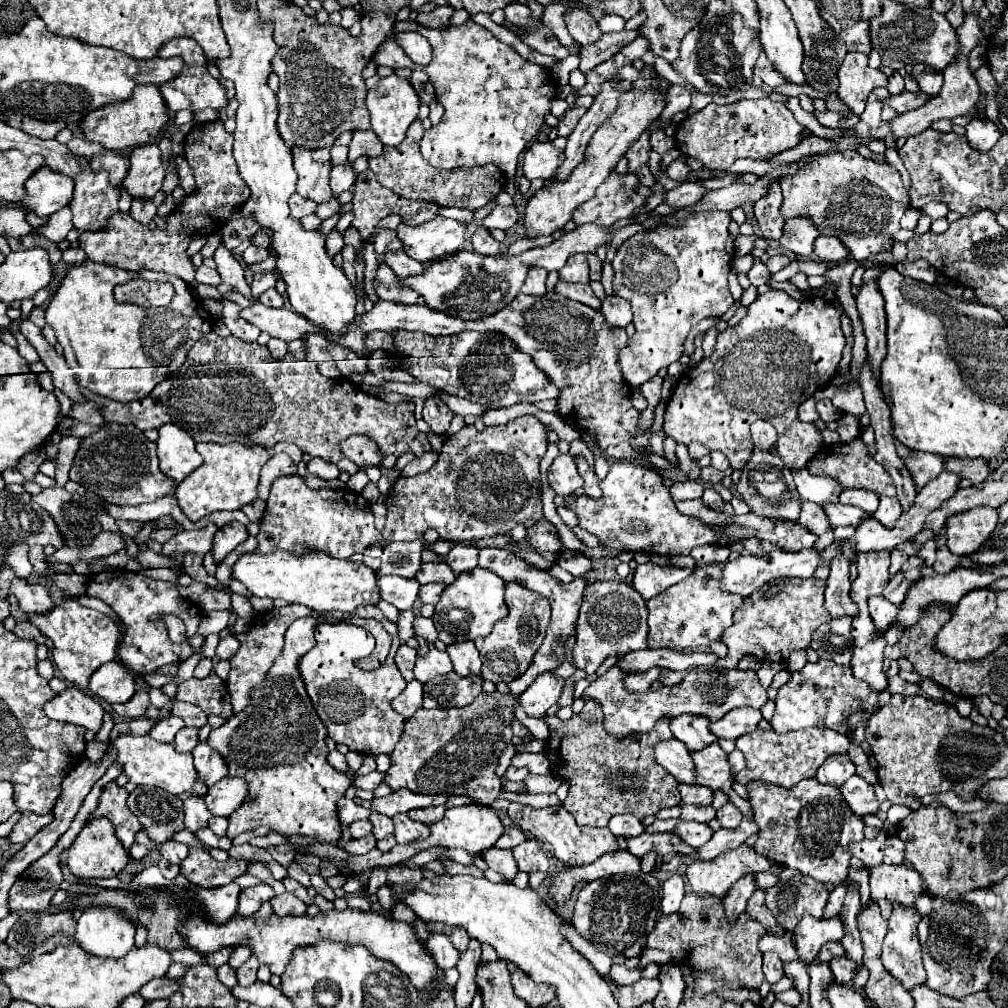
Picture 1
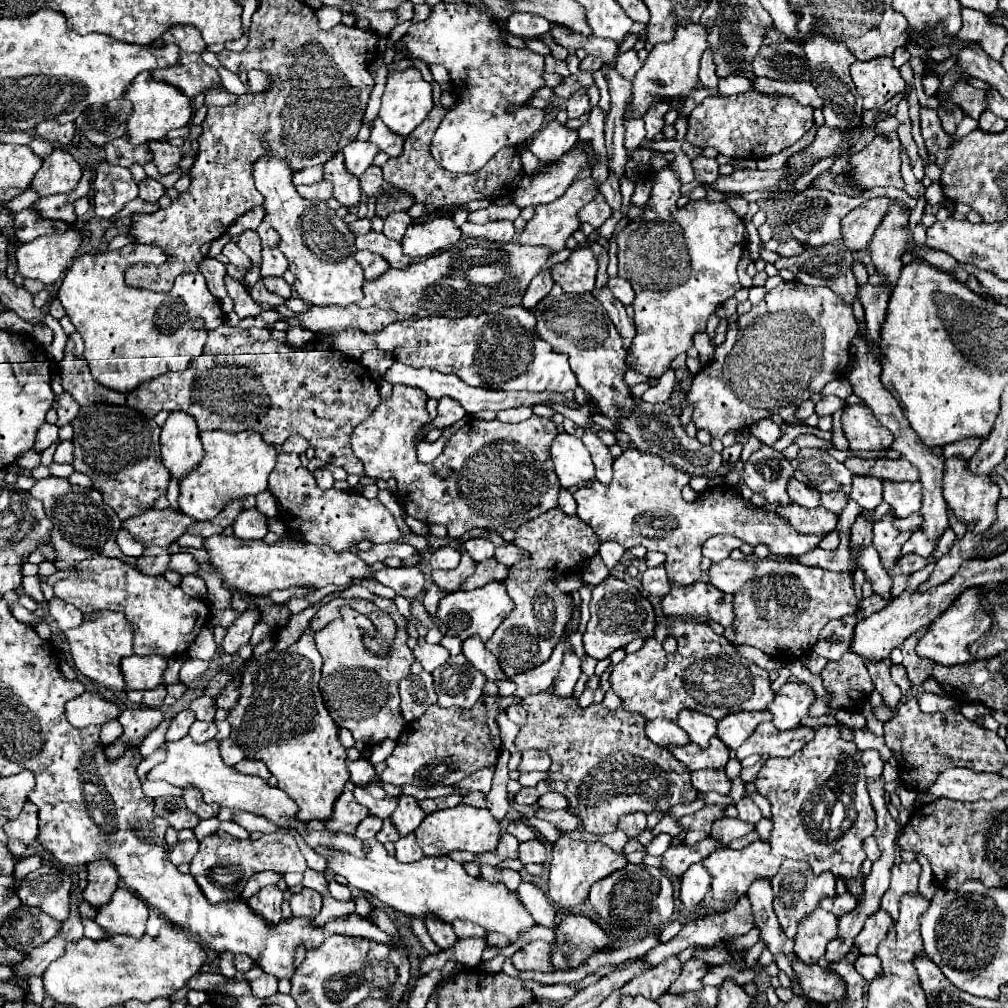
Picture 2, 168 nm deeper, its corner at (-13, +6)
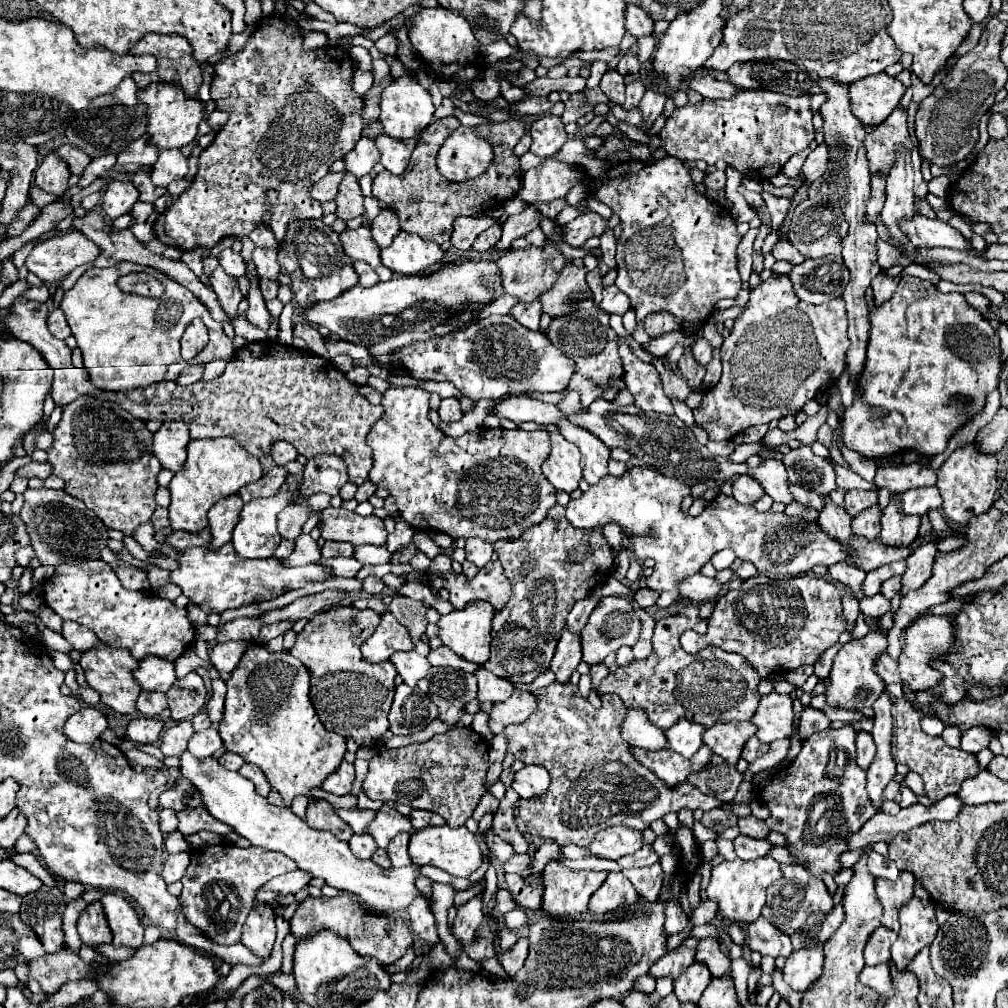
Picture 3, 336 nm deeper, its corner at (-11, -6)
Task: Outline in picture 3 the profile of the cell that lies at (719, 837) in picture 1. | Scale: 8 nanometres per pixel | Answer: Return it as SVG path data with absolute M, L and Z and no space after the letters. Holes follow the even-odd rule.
M651 864L645 868L633 868L633 870L623 870L623 874L631 880L635 886L637 894L645 902L653 902L659 896L659 890L663 886L663 870L661 864Z

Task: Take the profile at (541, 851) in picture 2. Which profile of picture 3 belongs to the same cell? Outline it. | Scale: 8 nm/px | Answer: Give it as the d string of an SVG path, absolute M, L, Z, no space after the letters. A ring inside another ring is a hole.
M515 854L503 864L505 872L515 872L515 874L525 874L529 870L529 866L531 866L529 854Z

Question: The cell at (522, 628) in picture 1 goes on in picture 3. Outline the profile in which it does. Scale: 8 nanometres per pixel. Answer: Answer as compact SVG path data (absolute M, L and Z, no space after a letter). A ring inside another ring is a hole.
M555 504L549 516L525 532L517 540L501 540L493 544L513 594L507 606L493 616L491 658L485 668L509 682L533 682L549 670L561 630L573 604L609 576L615 564L615 552L609 548L603 528L573 528L565 520L565 508Z

